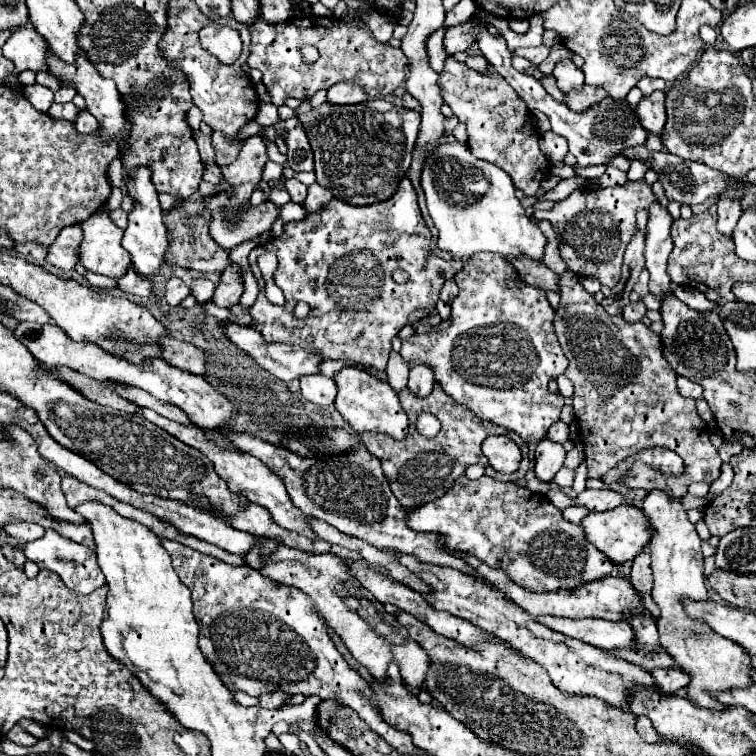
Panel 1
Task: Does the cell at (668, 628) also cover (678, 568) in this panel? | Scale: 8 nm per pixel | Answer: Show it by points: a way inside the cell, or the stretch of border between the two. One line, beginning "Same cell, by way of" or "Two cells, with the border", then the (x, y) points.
Same cell, by way of (671, 597)

